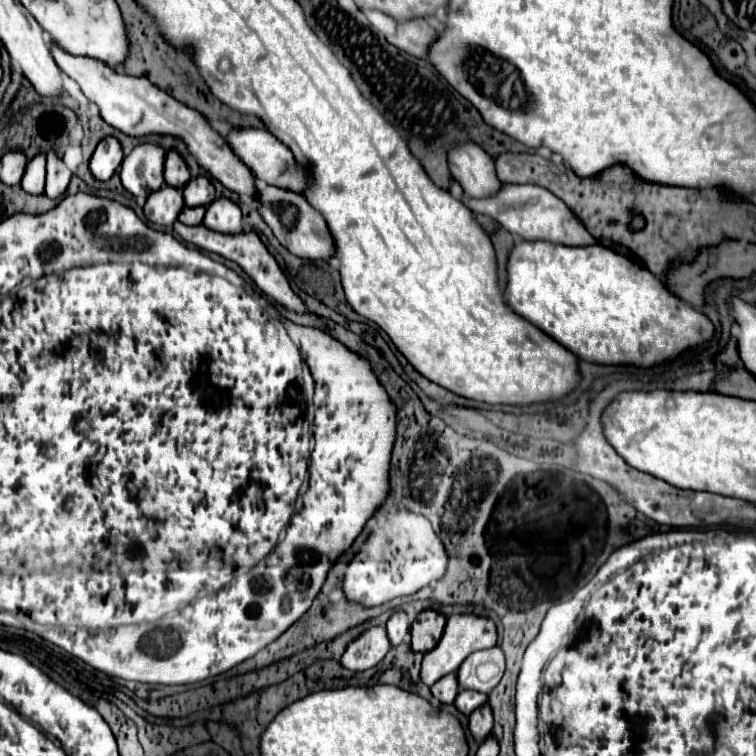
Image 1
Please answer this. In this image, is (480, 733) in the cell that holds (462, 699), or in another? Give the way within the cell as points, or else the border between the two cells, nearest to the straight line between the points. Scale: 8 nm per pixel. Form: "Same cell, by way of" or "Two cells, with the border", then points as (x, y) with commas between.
Two cells, with the border (468, 716), (471, 715), (473, 711), (476, 711), (477, 709), (483, 707), (483, 705), (488, 704)

